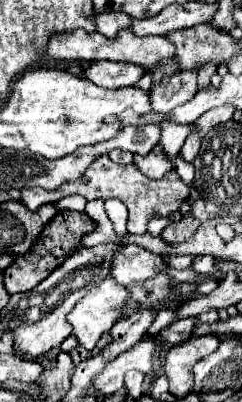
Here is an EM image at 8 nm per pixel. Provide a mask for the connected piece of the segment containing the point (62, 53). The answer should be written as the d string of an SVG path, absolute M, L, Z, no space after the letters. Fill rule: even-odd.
M123 28L119 36L107 38L99 32L85 32L85 30L71 30L65 34L55 34L47 42L47 54L55 60L113 60L113 62L129 62L139 64L143 68L153 68L163 58L173 58L175 46L165 36L147 36L139 38L131 32L131 28Z

